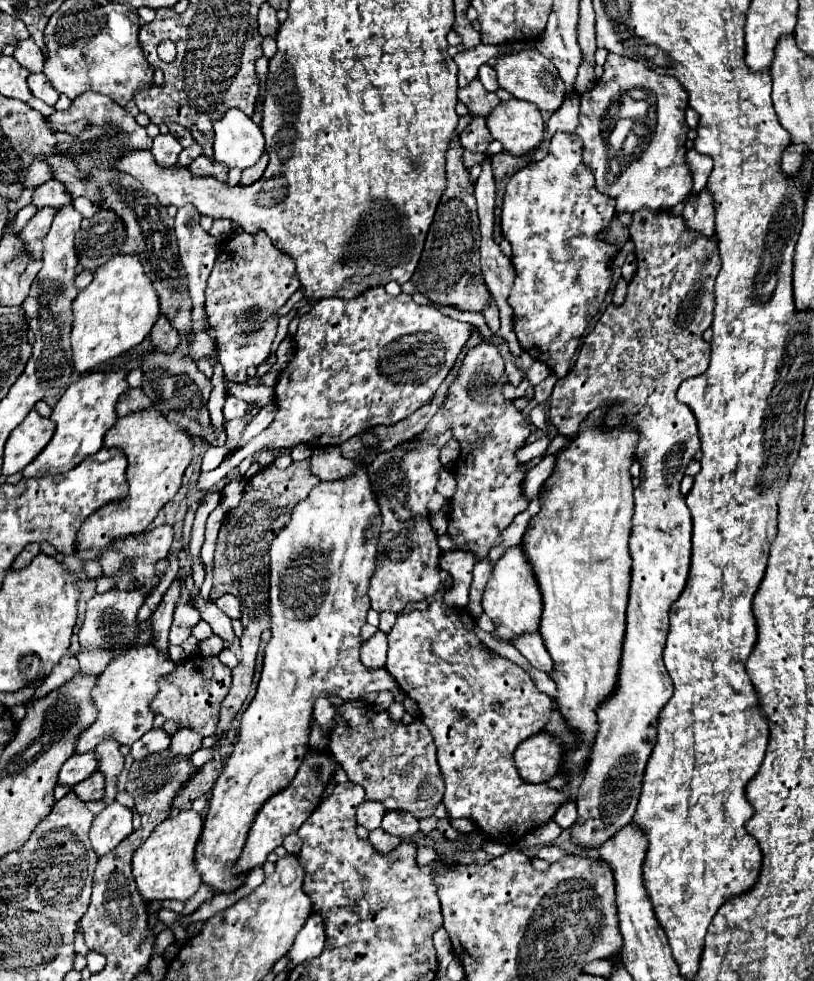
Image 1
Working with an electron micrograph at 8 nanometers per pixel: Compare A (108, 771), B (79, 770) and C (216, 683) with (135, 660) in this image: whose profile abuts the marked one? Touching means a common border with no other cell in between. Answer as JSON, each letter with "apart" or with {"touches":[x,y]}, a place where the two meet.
{"A":{"touches":[106,737]},"B":{"touches":[82,752]},"C":{"touches":[158,688]}}

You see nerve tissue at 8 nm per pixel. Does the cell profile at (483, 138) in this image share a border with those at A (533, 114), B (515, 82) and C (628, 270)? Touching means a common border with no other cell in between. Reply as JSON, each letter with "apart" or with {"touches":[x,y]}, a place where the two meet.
{"A":{"touches":[488,129]},"B":"apart","C":"apart"}

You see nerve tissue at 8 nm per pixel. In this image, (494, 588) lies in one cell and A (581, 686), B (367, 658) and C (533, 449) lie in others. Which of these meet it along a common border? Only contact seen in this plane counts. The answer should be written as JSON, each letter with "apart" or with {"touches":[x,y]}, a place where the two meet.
{"A":{"touches":[536,584]},"B":"apart","C":"apart"}

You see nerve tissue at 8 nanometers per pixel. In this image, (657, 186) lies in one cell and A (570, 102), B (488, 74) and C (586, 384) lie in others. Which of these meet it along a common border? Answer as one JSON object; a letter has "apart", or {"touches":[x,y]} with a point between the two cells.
{"A":{"touches":[578,113]},"B":"apart","C":{"touches":[650,209]}}

